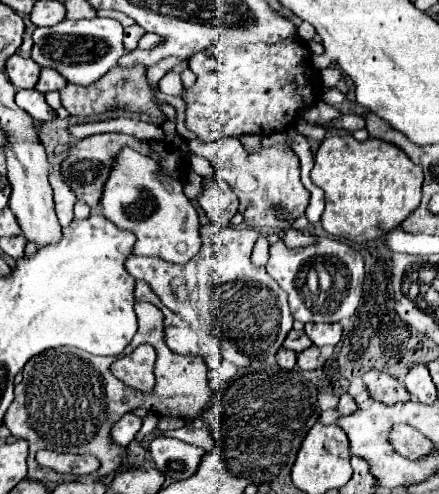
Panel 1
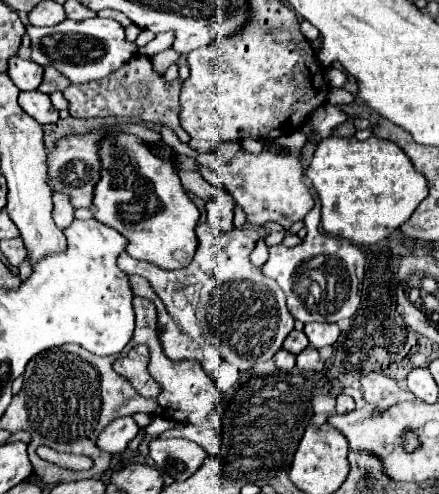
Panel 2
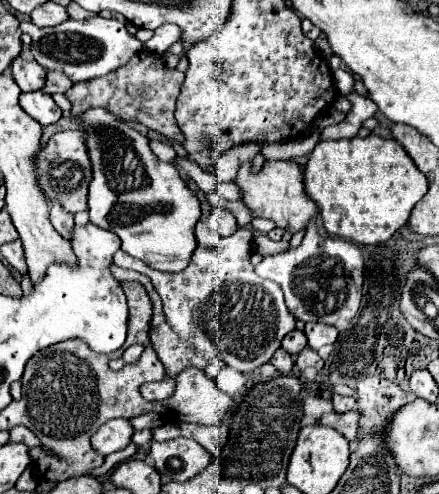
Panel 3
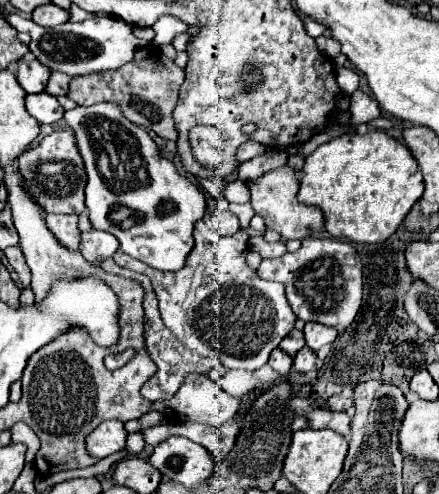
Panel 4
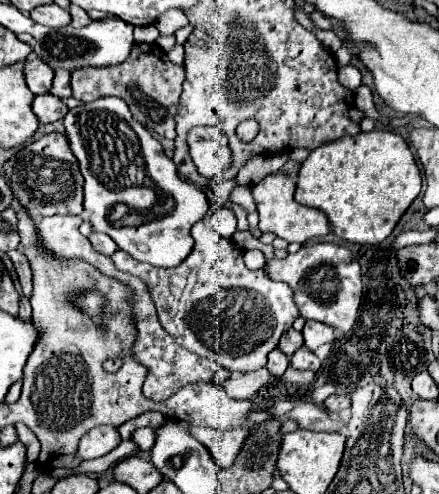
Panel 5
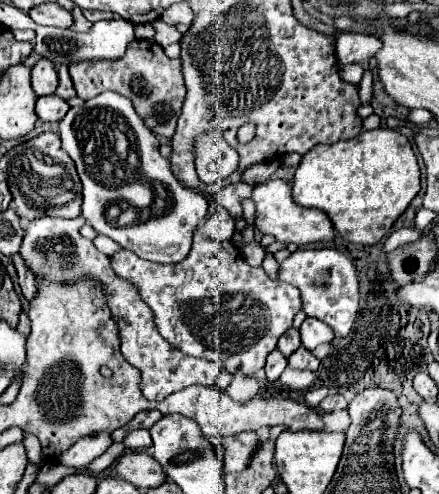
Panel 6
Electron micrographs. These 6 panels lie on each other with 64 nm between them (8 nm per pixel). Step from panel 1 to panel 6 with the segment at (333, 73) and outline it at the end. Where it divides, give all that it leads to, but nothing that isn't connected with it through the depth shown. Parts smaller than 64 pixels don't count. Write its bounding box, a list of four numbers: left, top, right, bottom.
[340,64,364,84]

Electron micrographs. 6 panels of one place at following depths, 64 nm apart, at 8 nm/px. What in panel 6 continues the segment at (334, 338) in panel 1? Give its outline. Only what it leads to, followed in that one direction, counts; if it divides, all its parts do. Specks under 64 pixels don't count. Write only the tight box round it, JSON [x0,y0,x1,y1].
[300,318,334,350]

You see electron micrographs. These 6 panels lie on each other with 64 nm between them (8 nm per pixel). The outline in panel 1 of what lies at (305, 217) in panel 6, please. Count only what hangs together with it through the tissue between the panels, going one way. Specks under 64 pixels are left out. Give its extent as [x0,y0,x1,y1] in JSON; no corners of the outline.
[190,138,310,230]

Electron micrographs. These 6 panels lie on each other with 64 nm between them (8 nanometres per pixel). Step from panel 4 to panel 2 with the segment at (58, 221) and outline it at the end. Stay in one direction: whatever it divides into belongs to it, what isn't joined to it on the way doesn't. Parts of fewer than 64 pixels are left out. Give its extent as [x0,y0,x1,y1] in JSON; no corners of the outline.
[52,192,74,230]

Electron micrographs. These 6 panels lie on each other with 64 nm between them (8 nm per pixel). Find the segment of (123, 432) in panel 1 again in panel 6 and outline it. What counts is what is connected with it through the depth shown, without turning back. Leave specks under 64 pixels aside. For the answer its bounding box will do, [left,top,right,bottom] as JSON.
[56,434,112,468]

